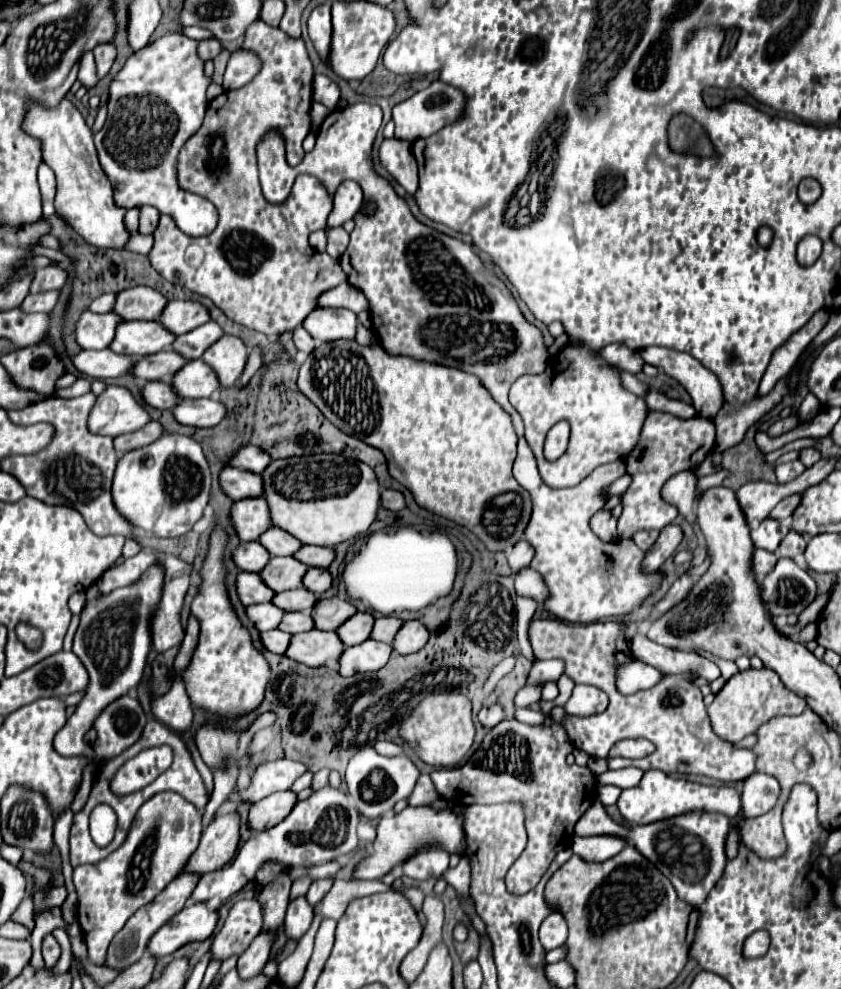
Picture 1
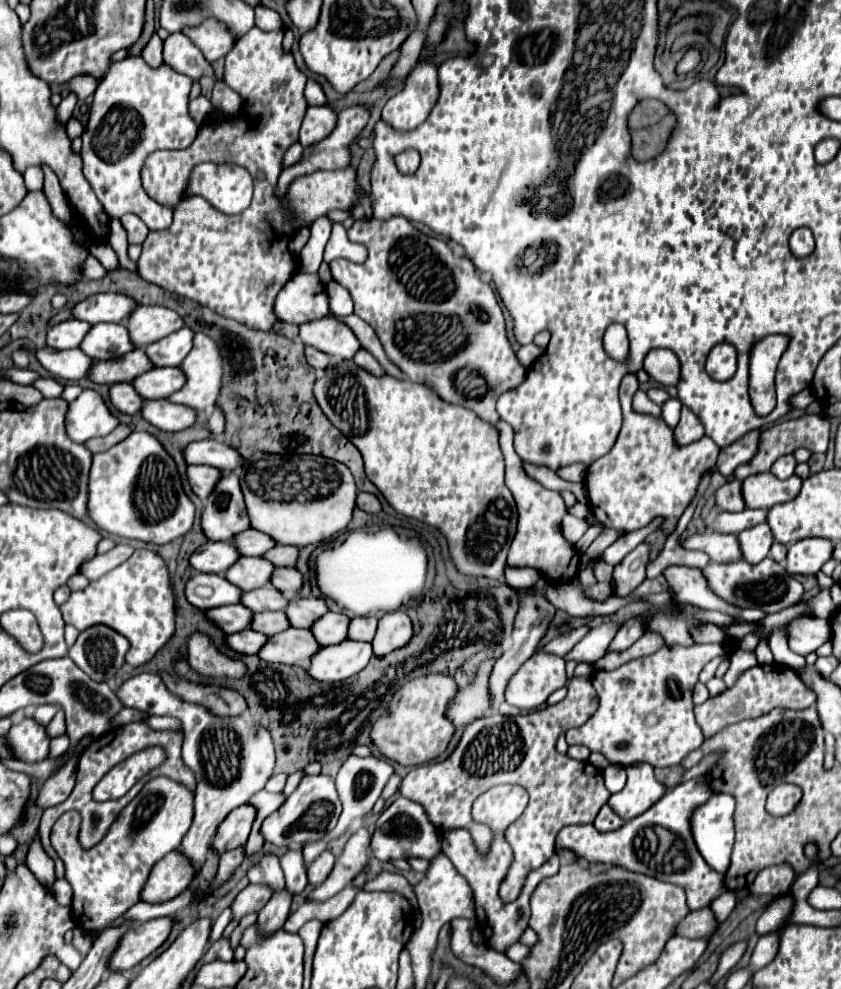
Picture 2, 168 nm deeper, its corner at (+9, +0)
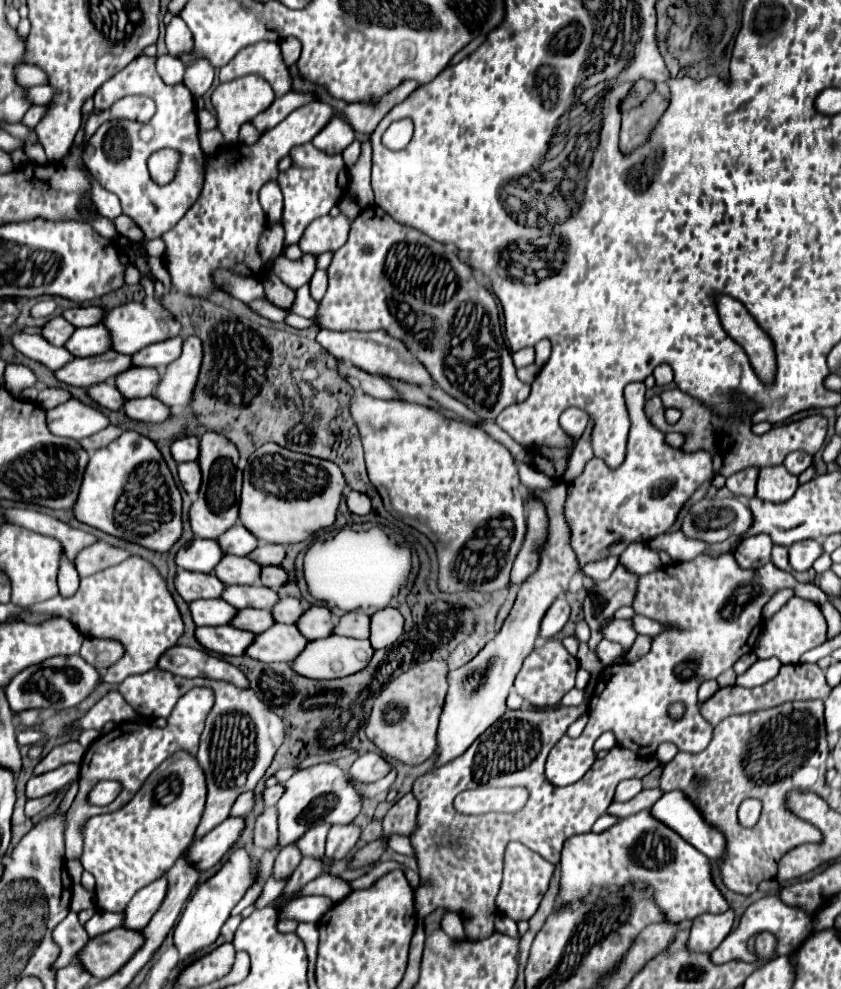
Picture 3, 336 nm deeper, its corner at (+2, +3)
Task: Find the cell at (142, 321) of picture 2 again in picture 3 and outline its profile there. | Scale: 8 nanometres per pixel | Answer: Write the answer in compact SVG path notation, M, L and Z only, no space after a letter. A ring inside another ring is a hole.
M146 296L142 302L128 302L128 304L106 310L102 324L108 328L110 348L120 354L128 354L128 356L146 348L148 344L162 342L162 340L168 340L180 334L180 324L166 310L160 310L160 302L154 296Z

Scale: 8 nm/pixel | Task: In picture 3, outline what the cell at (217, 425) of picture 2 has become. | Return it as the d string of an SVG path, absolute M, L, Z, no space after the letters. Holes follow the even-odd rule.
M204 432L200 440L200 456L198 464L202 470L202 484L198 490L198 498L192 502L188 510L188 520L194 536L216 540L228 528L238 522L238 506L240 506L240 490L242 490L242 470L238 468L238 450L232 442L224 440L224 436L216 436L216 432Z

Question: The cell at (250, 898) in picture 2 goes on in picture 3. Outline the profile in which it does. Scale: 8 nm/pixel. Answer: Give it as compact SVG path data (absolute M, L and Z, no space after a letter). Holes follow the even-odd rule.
M296 842L282 848L276 862L274 862L274 876L276 878L290 876L296 870L296 866L300 864L300 860L302 860L302 854L300 854L300 848L298 848Z

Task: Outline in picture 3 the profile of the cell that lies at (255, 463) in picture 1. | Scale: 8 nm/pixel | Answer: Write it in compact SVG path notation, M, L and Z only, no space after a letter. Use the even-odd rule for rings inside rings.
M184 436L172 442L170 454L176 462L190 462L198 456L198 438L196 436Z

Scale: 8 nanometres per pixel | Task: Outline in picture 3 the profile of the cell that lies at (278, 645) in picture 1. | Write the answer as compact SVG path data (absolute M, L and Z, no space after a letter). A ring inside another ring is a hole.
M200 626L196 628L196 640L212 652L228 654L228 656L242 656L248 644L254 640L252 632L244 632L238 628L226 626Z

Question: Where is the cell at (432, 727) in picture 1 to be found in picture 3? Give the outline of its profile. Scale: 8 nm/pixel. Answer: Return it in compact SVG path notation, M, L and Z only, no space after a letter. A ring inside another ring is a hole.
M424 662L416 664L408 671L392 678L380 696L374 702L372 714L366 724L366 736L372 740L386 756L396 758L404 764L422 764L430 756L436 754L436 730L438 730L438 718L442 712L442 704L446 698L446 674L448 666L446 662Z

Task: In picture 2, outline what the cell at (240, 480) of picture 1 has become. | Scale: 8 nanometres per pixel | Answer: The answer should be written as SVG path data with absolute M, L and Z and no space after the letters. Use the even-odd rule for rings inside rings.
M189 465L187 475L193 493L197 493L201 499L207 499L213 493L213 487L223 479L223 471L209 465Z

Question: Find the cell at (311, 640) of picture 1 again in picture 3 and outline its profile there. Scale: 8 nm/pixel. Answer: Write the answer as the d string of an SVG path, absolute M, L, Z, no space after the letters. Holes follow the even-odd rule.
M274 624L266 632L258 634L256 640L248 646L246 656L260 662L292 662L308 644L294 626Z

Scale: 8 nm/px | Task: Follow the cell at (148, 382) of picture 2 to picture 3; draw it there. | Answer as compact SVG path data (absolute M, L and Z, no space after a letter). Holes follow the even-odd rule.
M128 368L114 378L114 384L120 390L120 394L126 400L130 400L152 396L158 380L160 376L154 368Z

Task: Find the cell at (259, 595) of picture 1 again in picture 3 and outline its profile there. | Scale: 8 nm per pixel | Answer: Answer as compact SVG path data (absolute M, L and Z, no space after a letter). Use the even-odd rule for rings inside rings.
M178 570L176 572L176 590L186 600L200 600L200 598L218 598L224 590L224 584L214 574L202 574L202 572L190 572L190 570Z

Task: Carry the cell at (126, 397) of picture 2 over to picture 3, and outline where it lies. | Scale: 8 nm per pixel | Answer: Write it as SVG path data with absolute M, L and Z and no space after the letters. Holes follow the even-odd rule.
M112 382L94 384L94 386L90 386L86 392L88 392L88 396L90 396L96 404L100 404L100 406L104 406L104 408L108 408L108 410L120 410L120 408L124 406L124 398L120 396L118 388L116 388Z

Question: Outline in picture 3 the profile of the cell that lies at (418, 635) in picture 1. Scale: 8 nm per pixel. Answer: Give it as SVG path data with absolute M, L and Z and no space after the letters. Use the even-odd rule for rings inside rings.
M384 608L370 618L370 644L374 650L392 646L402 634L404 618L396 608Z

